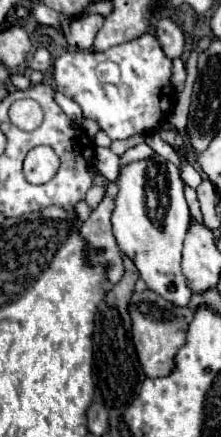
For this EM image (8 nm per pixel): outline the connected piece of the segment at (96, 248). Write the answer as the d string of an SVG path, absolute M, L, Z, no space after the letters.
M115 182L109 184L103 202L81 224L81 234L87 238L87 258L107 264L107 278L117 284L123 278L123 258L111 232L111 198L115 198Z

